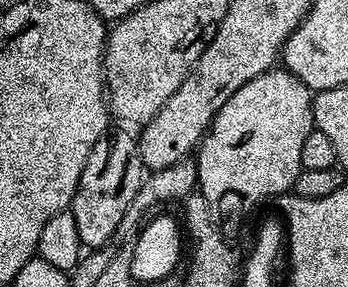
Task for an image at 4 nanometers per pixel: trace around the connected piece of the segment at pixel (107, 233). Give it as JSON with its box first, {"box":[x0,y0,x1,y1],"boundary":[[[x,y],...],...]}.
{"box":[70,129,146,250],"boundary":[[[115,129],[94,143],[94,151],[90,151],[90,159],[86,159],[82,179],[70,206],[74,223],[78,223],[80,244],[89,250],[107,246],[108,240],[120,233],[122,215],[126,215],[126,207],[130,207],[134,195],[138,195],[146,176],[137,138]]]}

